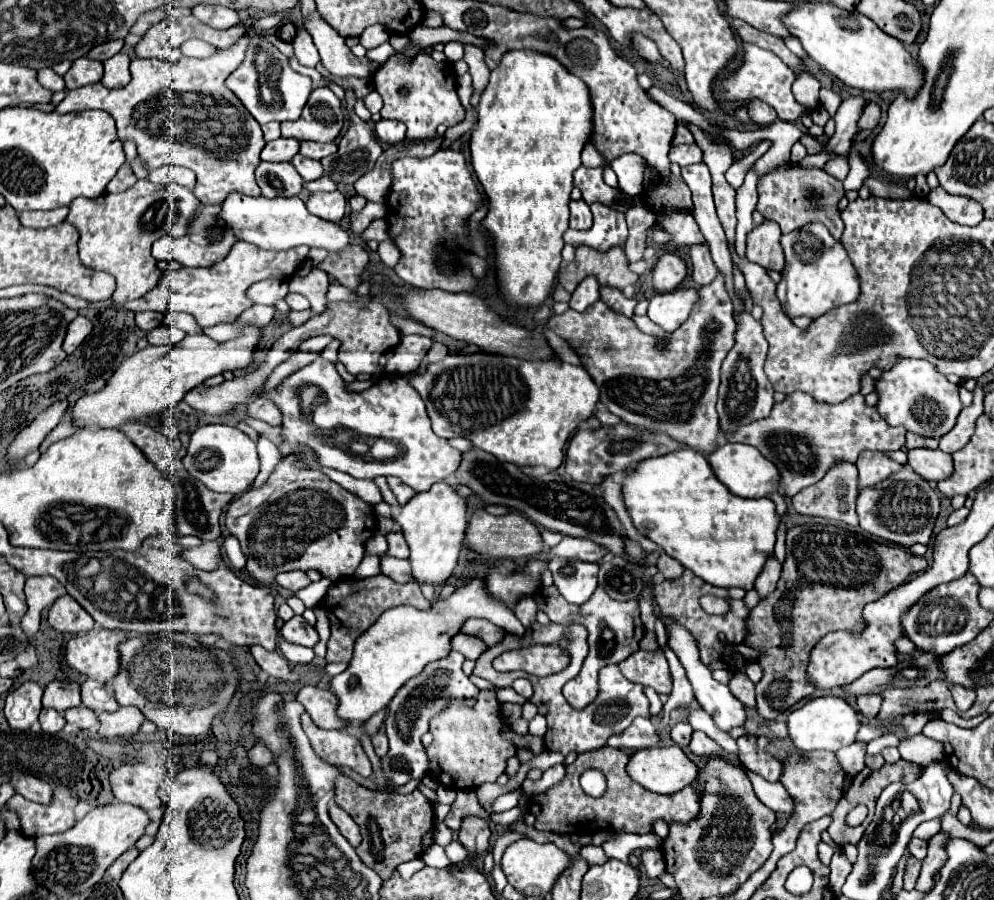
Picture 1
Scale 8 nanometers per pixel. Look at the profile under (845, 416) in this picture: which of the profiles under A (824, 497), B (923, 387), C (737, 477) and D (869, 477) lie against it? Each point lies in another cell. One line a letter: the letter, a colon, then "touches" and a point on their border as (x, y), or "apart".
A: touches (822, 477)
B: touches (887, 422)
C: touches (763, 455)
D: touches (868, 449)

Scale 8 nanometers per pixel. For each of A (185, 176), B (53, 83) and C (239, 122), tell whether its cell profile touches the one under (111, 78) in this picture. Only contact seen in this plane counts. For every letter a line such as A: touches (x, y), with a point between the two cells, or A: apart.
A: apart
B: apart
C: touches (121, 86)

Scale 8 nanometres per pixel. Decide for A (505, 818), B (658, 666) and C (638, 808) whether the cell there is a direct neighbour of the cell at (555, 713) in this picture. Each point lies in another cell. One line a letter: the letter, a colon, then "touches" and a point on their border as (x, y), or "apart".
A: apart
B: touches (627, 677)
C: touches (592, 748)

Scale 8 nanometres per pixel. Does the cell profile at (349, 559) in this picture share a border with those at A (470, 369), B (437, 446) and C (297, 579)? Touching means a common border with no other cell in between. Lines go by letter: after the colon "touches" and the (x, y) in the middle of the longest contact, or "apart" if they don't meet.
A: apart
B: touches (295, 460)
C: touches (289, 570)

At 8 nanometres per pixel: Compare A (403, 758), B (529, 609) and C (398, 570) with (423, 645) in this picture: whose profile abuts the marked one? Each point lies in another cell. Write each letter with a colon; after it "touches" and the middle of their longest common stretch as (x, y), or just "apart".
A: touches (418, 674)
B: touches (518, 619)
C: apart

